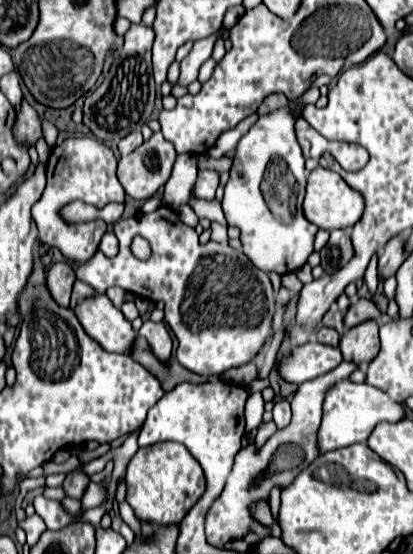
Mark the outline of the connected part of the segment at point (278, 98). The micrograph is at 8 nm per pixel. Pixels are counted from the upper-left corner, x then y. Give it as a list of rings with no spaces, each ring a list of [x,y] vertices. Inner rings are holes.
[[[271,93],[271,95],[267,95],[267,97],[263,99],[263,103],[259,105],[257,115],[271,113],[271,111],[275,111],[275,109],[279,109],[279,107],[285,107],[285,105],[287,105],[287,97],[285,97],[283,93]]]

